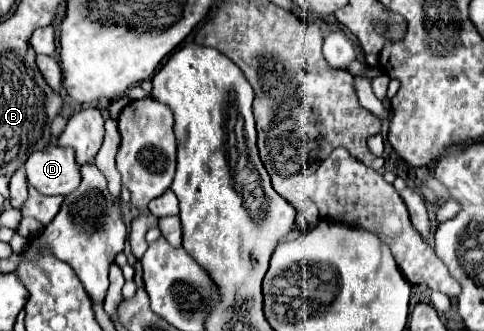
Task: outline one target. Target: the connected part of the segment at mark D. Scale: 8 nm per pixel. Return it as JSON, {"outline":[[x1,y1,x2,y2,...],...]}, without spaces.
{"outline":[[49,143,45,149,29,155,25,169,27,181,43,195,71,195,81,183,79,165,71,147]]}

